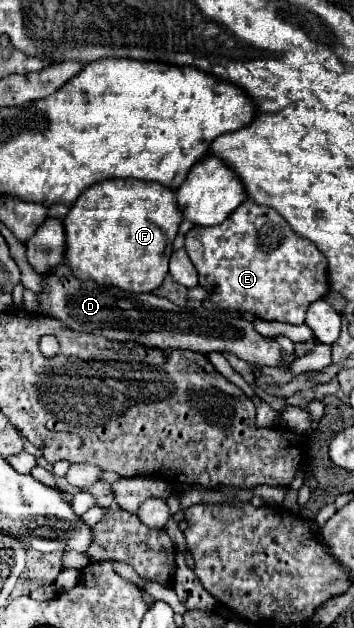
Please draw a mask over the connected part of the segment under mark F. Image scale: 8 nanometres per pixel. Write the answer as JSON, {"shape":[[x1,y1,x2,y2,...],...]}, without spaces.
{"shape":[[101,180,79,196,65,216,67,258,65,264,85,280,111,284,129,292,153,292,161,286,169,258,173,254,173,240,177,236,183,214,177,206,175,192,163,184,143,184,141,180]]}

